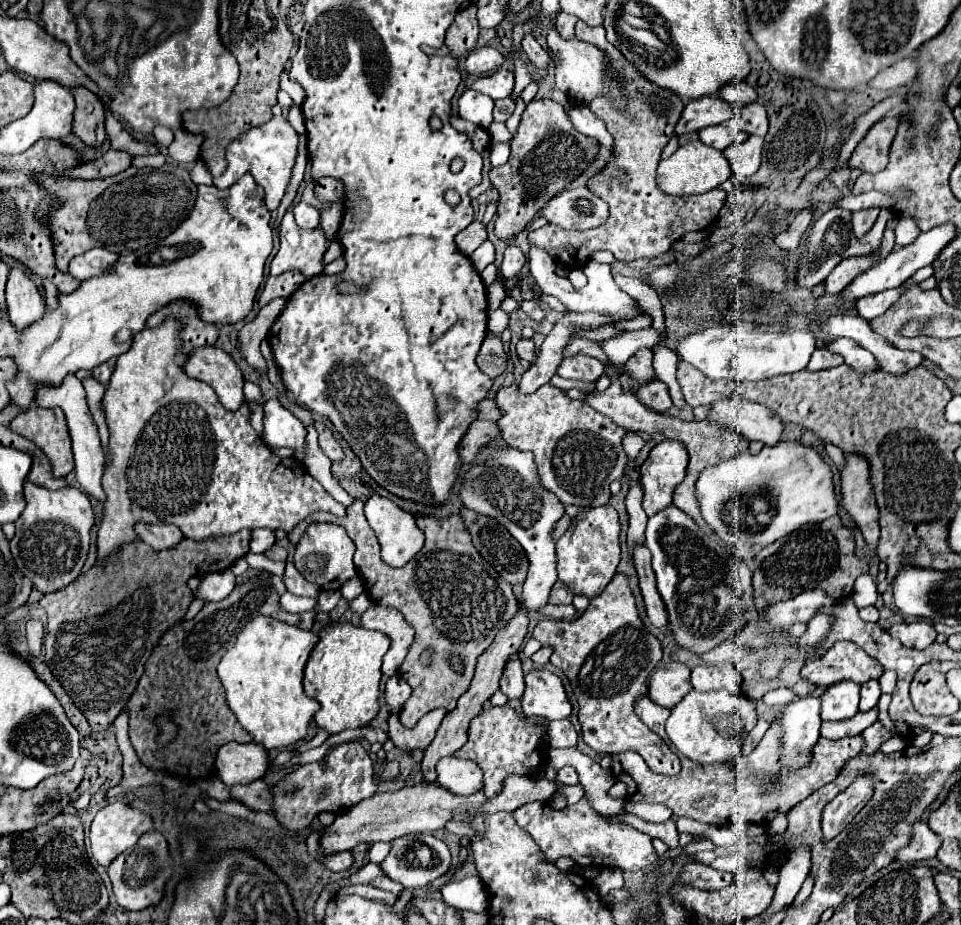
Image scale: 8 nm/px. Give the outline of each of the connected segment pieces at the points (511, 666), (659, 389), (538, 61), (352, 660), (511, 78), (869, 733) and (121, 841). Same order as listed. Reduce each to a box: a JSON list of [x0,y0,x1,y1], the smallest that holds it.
[[501,655,525,701],[637,379,673,413],[521,33,549,75],[303,621,389,735],[471,69,515,99],[863,721,891,753],[89,803,153,867]]

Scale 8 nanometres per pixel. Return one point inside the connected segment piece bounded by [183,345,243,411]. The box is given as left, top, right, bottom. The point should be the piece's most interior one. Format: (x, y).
(210, 364)

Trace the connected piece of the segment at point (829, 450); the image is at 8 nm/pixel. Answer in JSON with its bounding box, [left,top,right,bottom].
[825,442,844,472]

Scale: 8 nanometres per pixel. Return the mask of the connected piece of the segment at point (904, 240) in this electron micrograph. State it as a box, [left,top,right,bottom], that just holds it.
[894,215,919,247]

